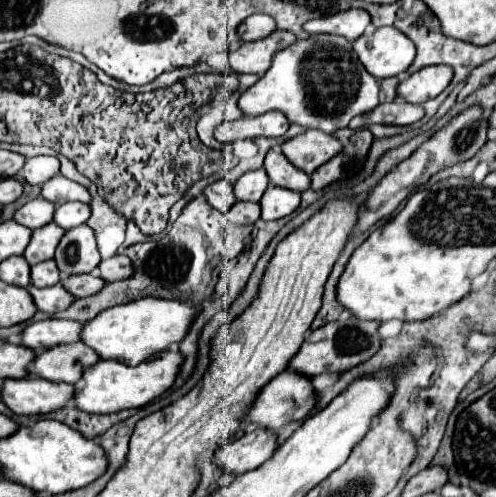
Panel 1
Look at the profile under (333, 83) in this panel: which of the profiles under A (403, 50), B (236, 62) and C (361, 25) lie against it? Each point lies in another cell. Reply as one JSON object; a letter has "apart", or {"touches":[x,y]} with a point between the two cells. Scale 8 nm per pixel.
{"A":{"touches":[363,64]},"B":{"touches":[274,55]},"C":{"touches":[333,34]}}

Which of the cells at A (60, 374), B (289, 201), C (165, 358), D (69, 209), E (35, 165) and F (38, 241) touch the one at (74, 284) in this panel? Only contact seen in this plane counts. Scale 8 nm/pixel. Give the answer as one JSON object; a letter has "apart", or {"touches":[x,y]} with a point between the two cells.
{"A":"apart","B":"apart","C":"apart","D":"apart","E":"apart","F":"apart"}

